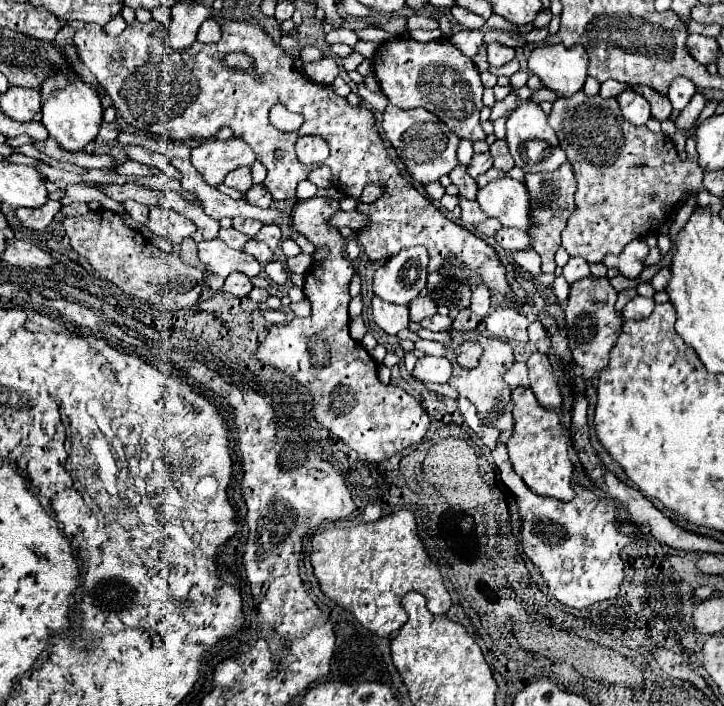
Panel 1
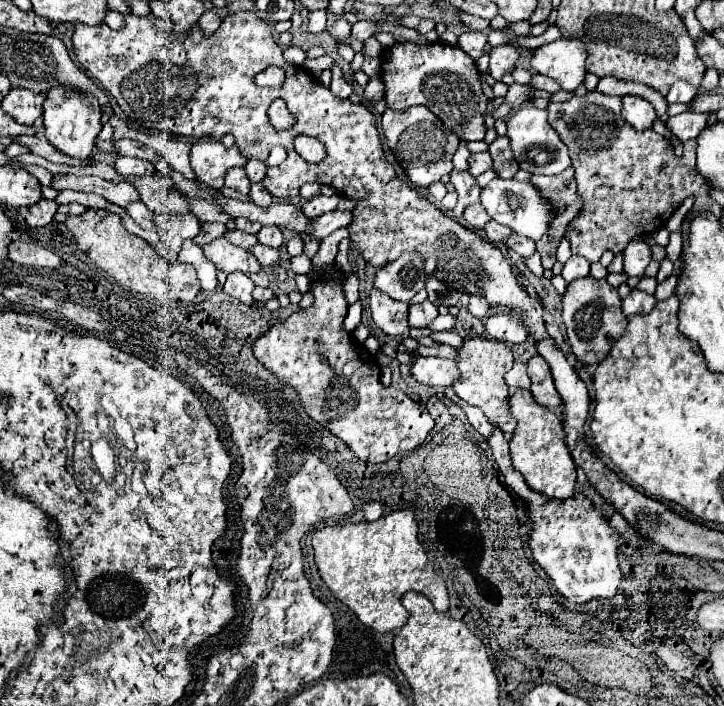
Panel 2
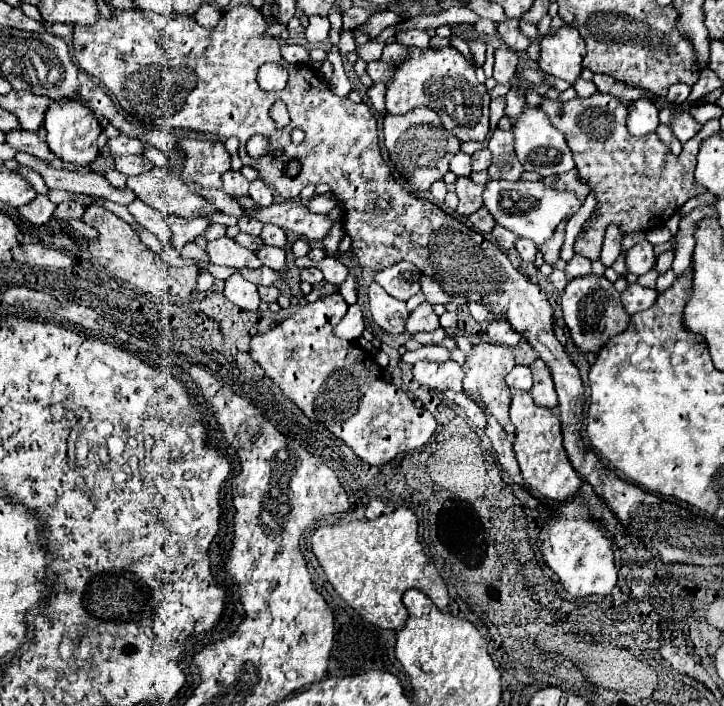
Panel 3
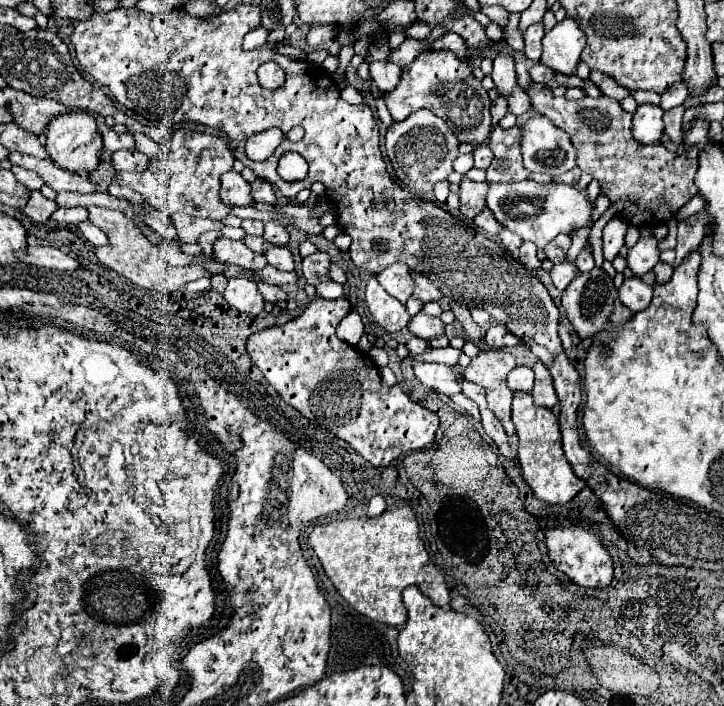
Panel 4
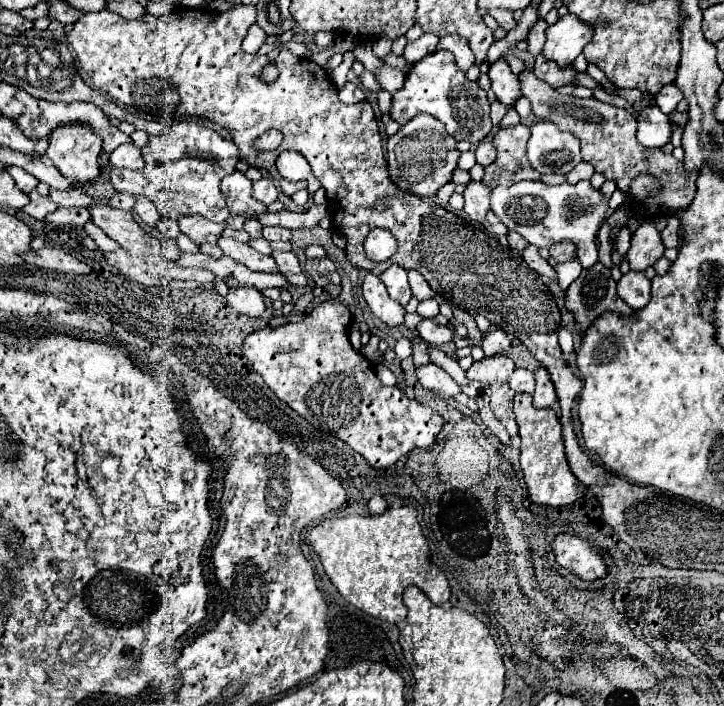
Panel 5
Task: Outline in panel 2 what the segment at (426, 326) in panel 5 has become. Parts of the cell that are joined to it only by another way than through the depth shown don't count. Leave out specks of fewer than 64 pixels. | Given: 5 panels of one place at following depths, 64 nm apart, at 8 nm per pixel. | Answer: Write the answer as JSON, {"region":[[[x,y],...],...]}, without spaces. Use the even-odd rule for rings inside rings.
{"region":[[[424,300],[420,304],[410,306],[410,328],[426,328],[438,316],[438,308]]]}

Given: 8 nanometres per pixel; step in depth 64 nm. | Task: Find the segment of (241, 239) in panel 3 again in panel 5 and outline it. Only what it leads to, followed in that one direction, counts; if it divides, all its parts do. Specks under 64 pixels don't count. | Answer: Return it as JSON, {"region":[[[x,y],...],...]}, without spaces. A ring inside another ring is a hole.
{"region":[[[264,238],[250,240],[248,244],[250,244],[254,250],[262,252],[262,254],[270,254],[270,252],[274,252],[274,250],[292,250],[290,242],[268,242],[268,240],[264,240]]]}

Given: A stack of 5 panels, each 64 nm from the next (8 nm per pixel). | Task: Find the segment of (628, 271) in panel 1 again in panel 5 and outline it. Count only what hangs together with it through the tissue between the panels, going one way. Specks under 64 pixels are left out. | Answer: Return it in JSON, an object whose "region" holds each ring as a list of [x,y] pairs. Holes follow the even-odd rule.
{"region":[[[642,222],[634,232],[630,250],[626,254],[630,268],[636,272],[644,272],[648,266],[654,266],[654,262],[662,258],[662,254],[664,254],[664,244],[660,232],[652,222]]]}

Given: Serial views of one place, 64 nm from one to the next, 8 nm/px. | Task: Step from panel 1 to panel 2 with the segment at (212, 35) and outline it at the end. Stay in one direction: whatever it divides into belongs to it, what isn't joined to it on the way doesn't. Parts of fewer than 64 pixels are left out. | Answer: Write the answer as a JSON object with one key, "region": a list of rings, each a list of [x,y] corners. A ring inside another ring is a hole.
{"region":[[[206,10],[204,16],[200,18],[200,24],[198,26],[200,26],[200,30],[202,30],[204,36],[212,36],[218,30],[218,26],[220,26],[220,18],[218,18],[218,14]]]}

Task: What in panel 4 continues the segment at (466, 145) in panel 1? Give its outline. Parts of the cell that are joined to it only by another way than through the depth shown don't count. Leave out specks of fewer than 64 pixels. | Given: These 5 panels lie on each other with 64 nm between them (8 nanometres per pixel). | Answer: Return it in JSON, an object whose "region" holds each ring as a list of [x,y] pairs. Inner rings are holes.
{"region":[[[458,154],[458,158],[454,160],[454,170],[458,174],[466,174],[472,168],[472,154]]]}

